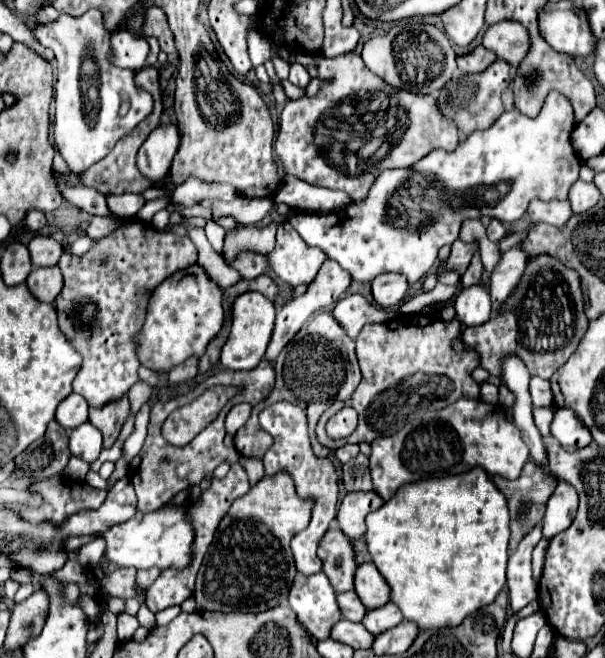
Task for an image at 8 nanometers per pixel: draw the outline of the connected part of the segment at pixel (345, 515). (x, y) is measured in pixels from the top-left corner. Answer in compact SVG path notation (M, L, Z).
M360 491L360 493L348 493L338 509L338 523L346 537L360 539L366 533L366 515L372 511L378 511L384 505L382 497L376 491Z

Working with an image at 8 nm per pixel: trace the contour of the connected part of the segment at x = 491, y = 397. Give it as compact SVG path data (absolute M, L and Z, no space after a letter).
M482 383L480 385L480 399L486 403L498 403L498 385L494 383Z

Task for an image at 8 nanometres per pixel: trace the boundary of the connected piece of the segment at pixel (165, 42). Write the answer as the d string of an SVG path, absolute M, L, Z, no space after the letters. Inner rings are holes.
M152 7L152 11L146 13L142 35L144 37L150 37L152 35L152 37L158 39L160 49L168 55L168 63L172 63L172 61L178 59L178 53L176 53L176 47L174 47L174 37L172 37L172 31L168 27L166 13L162 9Z

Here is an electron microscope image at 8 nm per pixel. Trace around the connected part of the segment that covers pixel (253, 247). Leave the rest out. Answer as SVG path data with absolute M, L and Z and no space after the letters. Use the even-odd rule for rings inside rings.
M272 221L264 227L258 225L244 225L234 231L230 231L224 239L224 261L232 263L242 253L262 253L268 255L274 249L274 237L276 237L278 223Z

